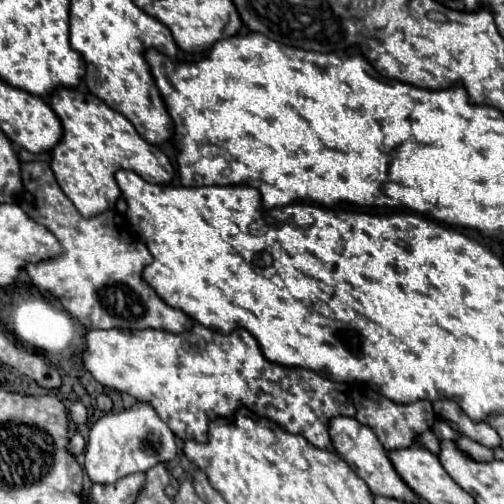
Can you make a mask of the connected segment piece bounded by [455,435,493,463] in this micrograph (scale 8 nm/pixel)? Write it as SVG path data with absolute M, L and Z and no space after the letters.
M461 435L457 441L455 441L455 445L457 445L457 449L461 451L461 453L465 453L467 457L471 457L471 459L475 459L475 461L493 461L493 451L489 449L489 447L485 447L485 445L479 445L477 441L473 441L473 439L469 439L469 437L465 437L465 435Z

